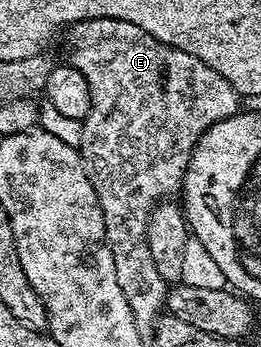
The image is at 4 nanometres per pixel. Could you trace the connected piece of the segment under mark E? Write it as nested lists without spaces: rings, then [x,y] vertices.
[[[86,19],[80,23],[70,24],[66,28],[65,34],[67,34],[67,47],[71,50],[69,63],[80,70],[81,76],[85,77],[91,98],[88,115],[81,121],[83,132],[77,150],[79,156],[83,158],[83,168],[97,193],[101,213],[105,217],[105,237],[109,249],[113,253],[113,269],[117,269],[117,285],[121,285],[121,293],[125,293],[125,301],[129,301],[129,309],[133,309],[133,317],[137,321],[137,325],[141,329],[151,329],[154,328],[159,316],[164,314],[169,284],[162,279],[161,273],[157,273],[157,265],[153,265],[153,256],[149,253],[149,241],[147,240],[147,219],[157,201],[167,201],[180,194],[183,177],[187,172],[187,165],[197,141],[209,128],[217,125],[217,121],[225,121],[229,117],[239,114],[241,96],[233,89],[233,85],[229,85],[229,81],[225,81],[225,77],[221,77],[221,73],[217,73],[217,69],[213,69],[209,65],[205,65],[205,61],[193,57],[193,53],[185,53],[181,49],[157,41],[157,37],[145,33],[145,29],[141,29],[141,25],[129,25],[129,21],[120,19]]]

